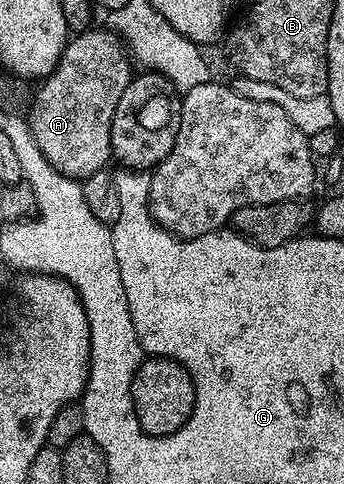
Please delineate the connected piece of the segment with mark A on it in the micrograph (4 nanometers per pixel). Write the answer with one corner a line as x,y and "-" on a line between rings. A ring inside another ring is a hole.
89,29
73,34
64,46
58,65
48,74
47,79
39,84
40,92
32,105
32,112
26,115
34,141
45,154
50,165
61,171
66,177
83,181
94,173
109,166
112,154
112,122
115,107
122,98
122,93
134,78
134,64
124,45
124,40
114,31
107,29

